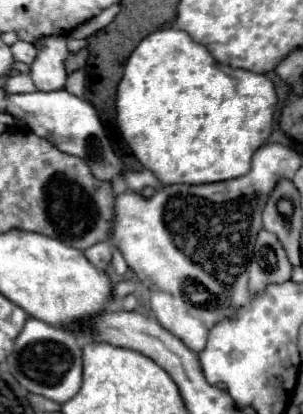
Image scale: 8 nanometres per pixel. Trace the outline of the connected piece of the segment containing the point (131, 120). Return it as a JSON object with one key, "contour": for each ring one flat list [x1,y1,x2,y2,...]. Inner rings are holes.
{"contour":[[177,28,157,30,141,40,127,58,115,102,123,140,163,186,223,182,247,174,253,152,267,142,273,130,275,104,275,86,265,74,231,66,221,68,205,46,193,42,189,34]]}

